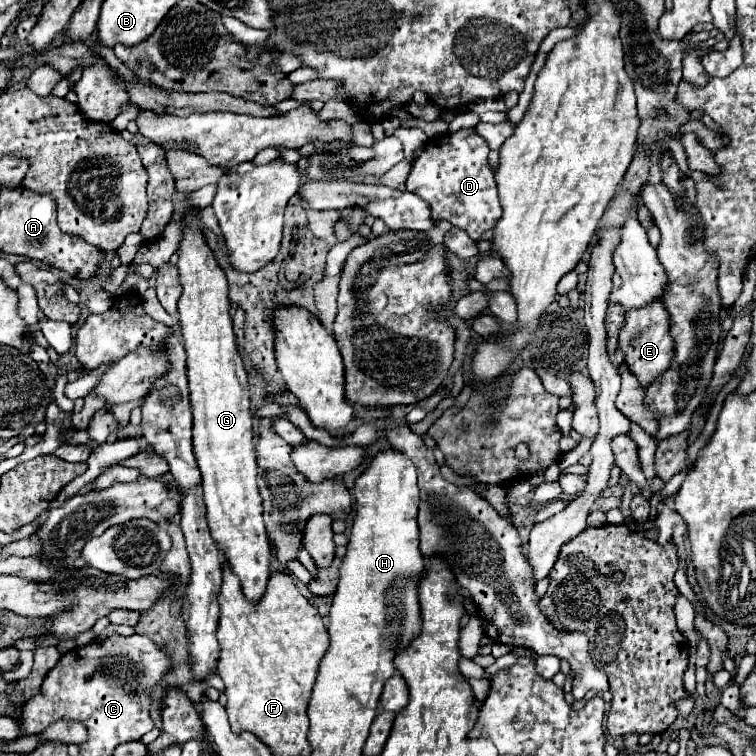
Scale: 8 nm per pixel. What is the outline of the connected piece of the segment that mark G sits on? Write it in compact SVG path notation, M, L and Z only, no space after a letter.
M200 212L190 214L184 240L178 248L178 270L182 282L182 296L178 302L180 312L180 326L184 348L188 354L188 384L190 384L190 404L194 414L194 454L198 468L202 472L202 486L204 486L204 502L208 508L208 526L212 532L214 542L218 544L220 552L224 554L226 562L230 564L232 572L240 578L242 592L248 602L256 602L264 596L266 584L270 580L270 540L264 530L262 520L262 498L256 486L256 450L254 450L254 430L252 430L252 412L250 412L250 394L248 394L248 380L246 370L242 364L242 356L236 348L236 338L232 330L230 318L230 300L228 300L228 282L218 268L212 250L208 248L202 230L200 230Z

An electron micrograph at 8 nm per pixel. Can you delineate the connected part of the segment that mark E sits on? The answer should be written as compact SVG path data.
M660 300L642 310L630 310L626 316L626 328L620 332L618 346L622 352L626 352L626 366L634 372L634 376L638 376L644 386L666 372L674 358L674 340L670 336L670 322L664 302Z

